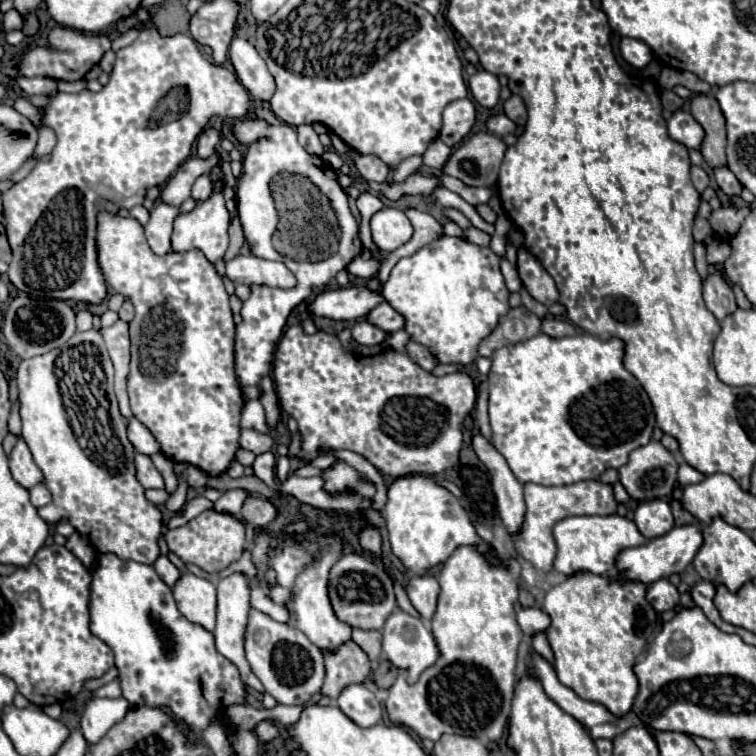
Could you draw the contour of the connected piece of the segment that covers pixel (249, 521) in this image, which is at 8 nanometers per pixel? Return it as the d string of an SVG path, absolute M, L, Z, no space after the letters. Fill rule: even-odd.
M248 497L242 505L242 511L240 511L242 519L246 521L246 531L254 531L254 527L258 525L268 525L270 521L276 519L278 515L278 509L272 501L268 499L262 499L262 497Z

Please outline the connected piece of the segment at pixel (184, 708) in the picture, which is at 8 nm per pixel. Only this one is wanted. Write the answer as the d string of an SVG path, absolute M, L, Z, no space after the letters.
M98 553L90 583L90 631L104 641L116 657L114 665L118 669L122 697L132 705L168 707L186 725L188 745L194 745L196 741L206 743L202 739L202 731L212 721L222 721L226 707L246 703L248 687L240 677L238 667L216 651L210 631L204 631L204 627L196 623L188 623L188 619L180 615L172 589L156 575L152 565L138 561L124 563L116 555Z

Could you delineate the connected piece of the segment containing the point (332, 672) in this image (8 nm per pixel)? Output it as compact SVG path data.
M344 643L336 653L324 655L326 661L326 681L322 693L336 699L348 683L364 683L370 675L368 655L354 643Z

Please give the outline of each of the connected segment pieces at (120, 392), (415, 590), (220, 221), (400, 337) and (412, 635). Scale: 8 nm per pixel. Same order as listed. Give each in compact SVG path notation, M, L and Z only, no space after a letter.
M116 321L110 327L100 329L104 343L108 347L108 353L112 357L114 369L116 369L116 397L120 403L120 413L130 419L132 411L128 405L126 395L126 377L128 377L128 363L130 363L130 339L128 339L128 323Z
M434 575L412 577L406 585L406 593L408 593L414 609L420 613L420 617L428 621L436 611L436 599L440 593L436 577Z
M218 185L218 191L212 193L206 201L198 201L190 213L182 213L182 211L178 213L174 223L174 233L172 233L172 251L182 253L182 251L198 249L204 253L204 257L210 263L216 263L224 257L228 249L228 225L230 225L230 215L224 205L222 189Z
M400 329L400 331L394 331L392 335L386 335L386 339L384 339L384 343L380 345L382 349L394 349L394 351L402 351L404 349L404 345L410 341L410 337L408 337L408 333L404 331L404 329Z
M402 609L394 611L394 613L388 617L388 621L386 621L384 629L382 629L382 635L384 635L384 641L382 641L382 645L384 645L384 657L386 657L392 665L396 665L398 669L406 669L410 683L414 683L414 681L420 677L420 673L422 673L426 667L434 665L436 659L438 659L438 649L436 649L434 637L432 637L432 633L424 627L422 619L412 617L412 615L408 615L408 613L404 613Z

